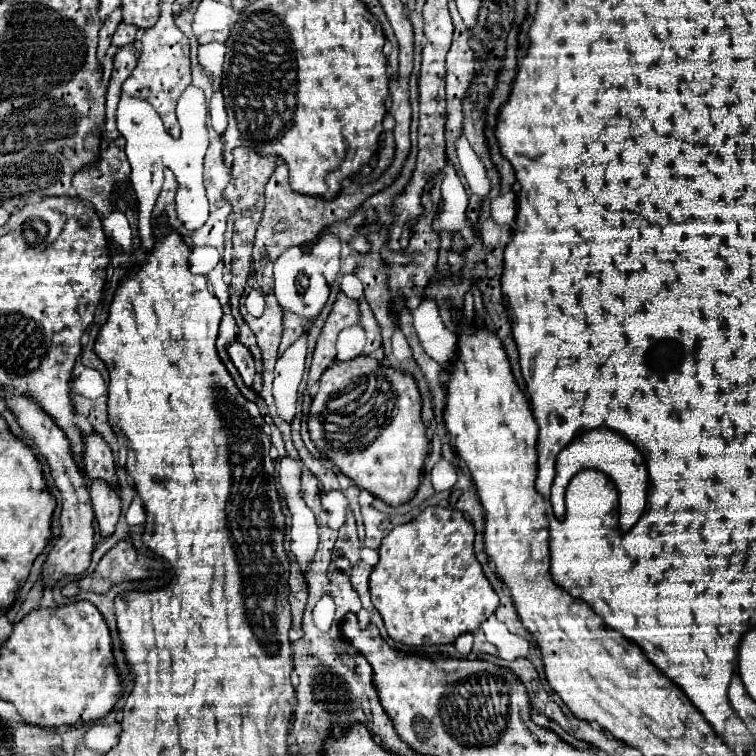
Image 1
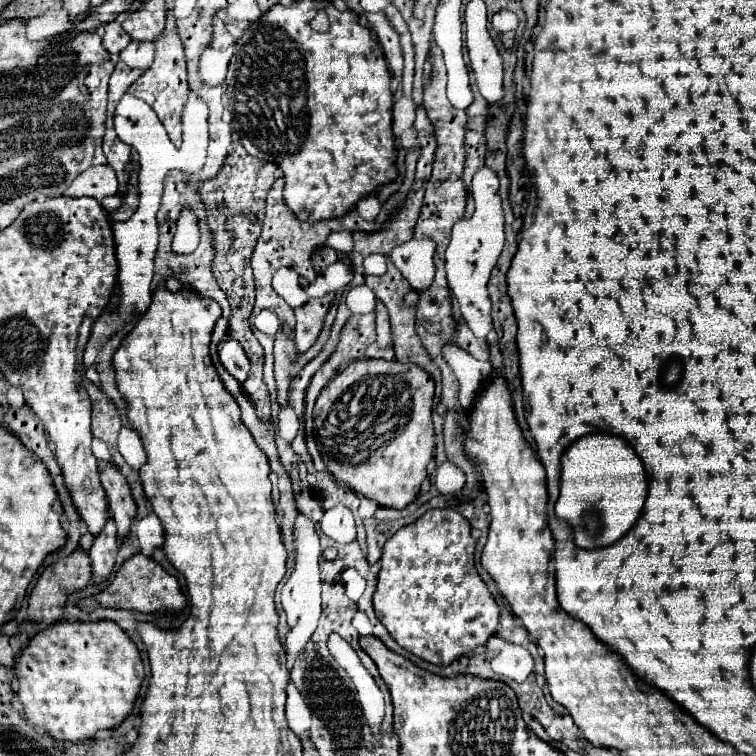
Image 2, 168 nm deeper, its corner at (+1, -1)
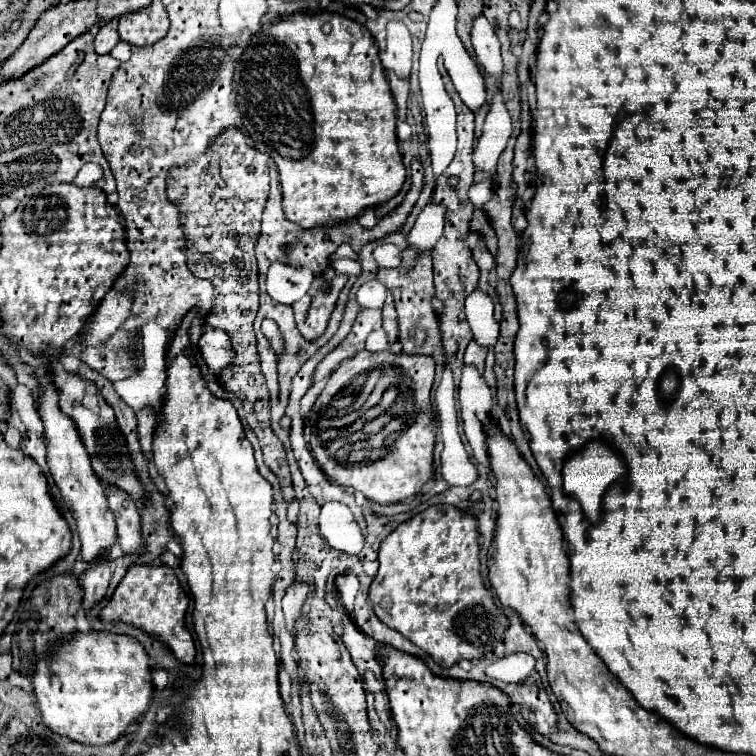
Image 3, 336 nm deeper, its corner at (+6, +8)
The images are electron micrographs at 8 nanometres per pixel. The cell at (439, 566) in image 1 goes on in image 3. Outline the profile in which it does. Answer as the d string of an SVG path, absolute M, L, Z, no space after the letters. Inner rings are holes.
M431 506L411 520L399 524L379 548L379 572L369 588L369 600L377 618L401 632L415 646L425 650L437 664L451 668L459 660L483 660L503 640L509 618L493 602L491 592L483 586L479 570L479 530L471 514L455 506Z

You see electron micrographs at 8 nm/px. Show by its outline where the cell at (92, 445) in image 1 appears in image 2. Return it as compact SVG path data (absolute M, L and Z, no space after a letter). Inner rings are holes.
M98 461L98 471L100 471L102 487L106 489L106 495L108 495L108 503L118 527L118 535L122 539L130 531L130 523L136 515L136 503L130 495L130 487L126 479L122 477L122 473L112 461Z

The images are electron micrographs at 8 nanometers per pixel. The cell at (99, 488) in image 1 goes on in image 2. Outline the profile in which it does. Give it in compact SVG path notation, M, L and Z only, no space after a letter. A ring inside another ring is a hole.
M108 513L104 531L94 537L94 543L90 547L90 559L92 559L92 579L104 581L110 577L114 561L118 551L118 533L112 515Z

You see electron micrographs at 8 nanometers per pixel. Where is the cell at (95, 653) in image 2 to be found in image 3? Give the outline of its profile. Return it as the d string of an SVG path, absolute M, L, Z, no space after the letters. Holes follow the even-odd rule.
M77 632L75 642L67 642L55 662L37 664L33 684L43 722L57 734L87 746L119 740L127 726L147 712L153 688L145 648L131 636L109 632Z

